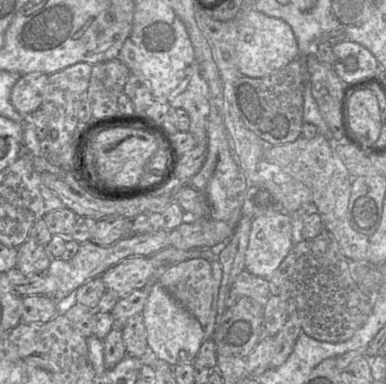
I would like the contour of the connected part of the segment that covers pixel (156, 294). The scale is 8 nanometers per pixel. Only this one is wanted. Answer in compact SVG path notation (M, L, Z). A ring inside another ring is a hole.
M157 282L152 286L141 315L147 331L148 348L154 356L171 366L195 361L205 340L204 327L169 294L161 283Z

